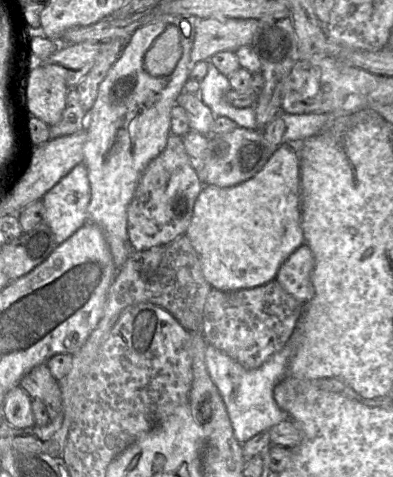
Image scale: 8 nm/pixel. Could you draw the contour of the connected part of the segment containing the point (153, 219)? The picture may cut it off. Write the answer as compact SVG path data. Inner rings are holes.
M169 134L164 150L143 171L127 208L127 231L134 252L168 244L184 235L203 183L192 167L182 136Z

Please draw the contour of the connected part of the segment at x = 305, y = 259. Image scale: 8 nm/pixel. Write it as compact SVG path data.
M302 245L284 261L275 280L299 302L307 303L313 296L311 277L314 265L311 249Z

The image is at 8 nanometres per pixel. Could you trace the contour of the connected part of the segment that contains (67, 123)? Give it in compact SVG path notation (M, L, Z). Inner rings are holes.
M70 88L67 94L66 106L60 121L50 126L50 139L75 134L85 129L87 112L83 109L76 88Z

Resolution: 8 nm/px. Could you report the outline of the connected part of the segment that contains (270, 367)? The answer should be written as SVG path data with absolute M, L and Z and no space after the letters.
M297 327L288 343L256 369L245 368L228 354L207 344L206 368L208 374L223 399L234 435L241 444L289 419L275 402L273 392L275 386L287 375L289 363L298 345L298 332Z

